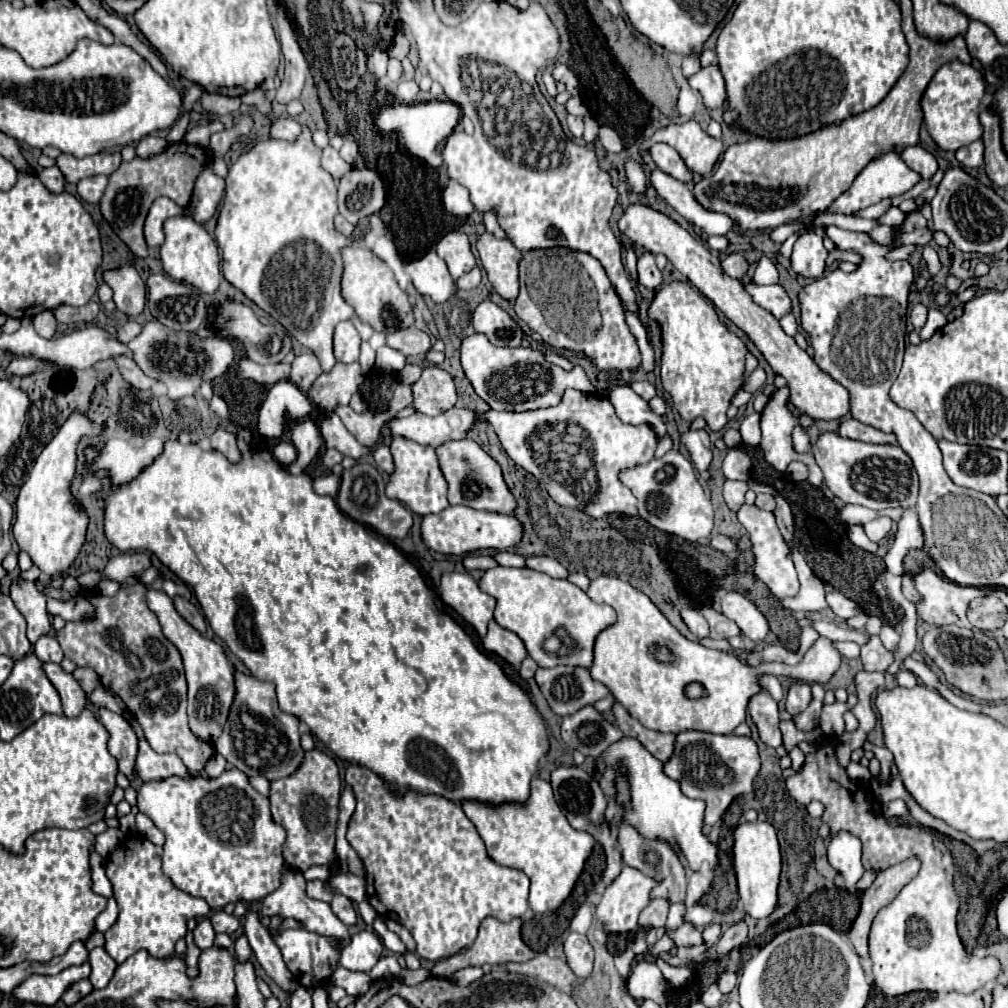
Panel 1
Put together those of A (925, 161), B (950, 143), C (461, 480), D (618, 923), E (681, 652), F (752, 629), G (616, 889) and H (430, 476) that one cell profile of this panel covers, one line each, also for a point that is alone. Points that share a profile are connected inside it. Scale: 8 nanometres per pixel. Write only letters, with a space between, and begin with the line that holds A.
A
B
C
D G
E
F
H

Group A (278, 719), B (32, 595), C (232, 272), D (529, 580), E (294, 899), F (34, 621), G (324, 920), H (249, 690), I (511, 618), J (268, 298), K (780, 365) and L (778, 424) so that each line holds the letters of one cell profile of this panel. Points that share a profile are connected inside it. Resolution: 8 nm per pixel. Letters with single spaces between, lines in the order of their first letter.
A H
B F
C J
D I
E G
K
L

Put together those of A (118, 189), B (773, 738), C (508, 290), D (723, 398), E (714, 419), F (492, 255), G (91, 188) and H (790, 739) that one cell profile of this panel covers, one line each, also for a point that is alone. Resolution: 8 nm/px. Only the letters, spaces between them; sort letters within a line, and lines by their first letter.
A
B
C F
D E
G
H

